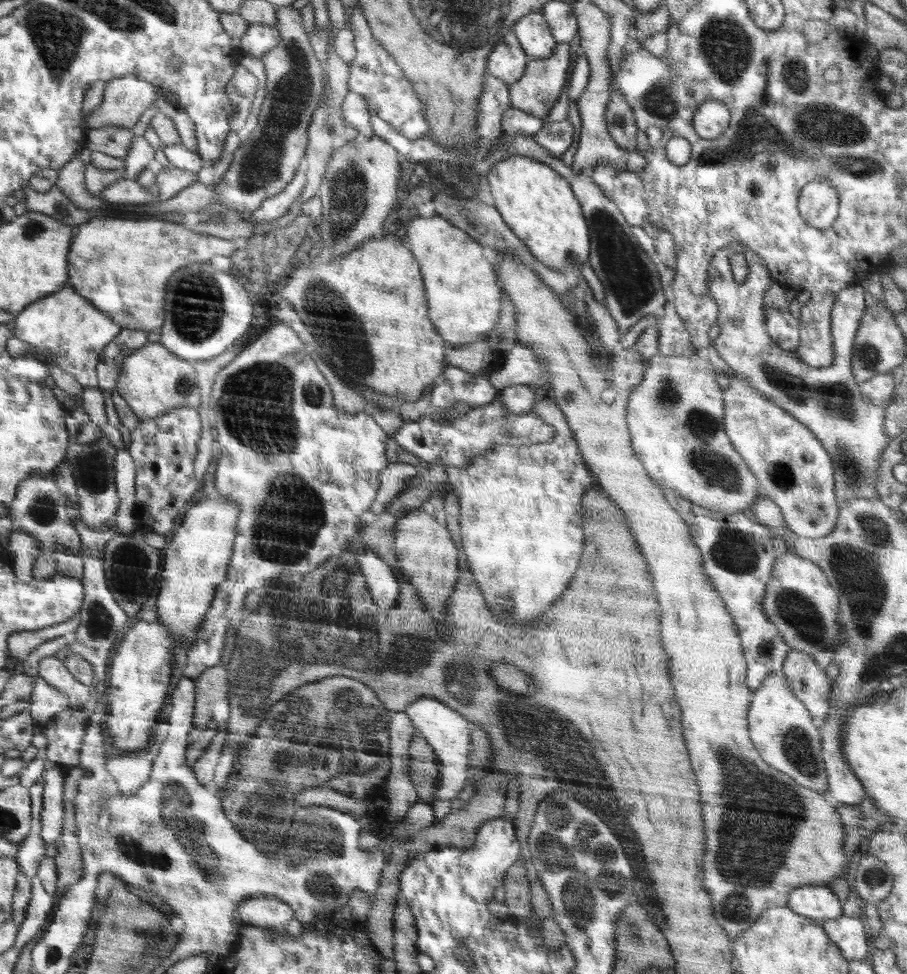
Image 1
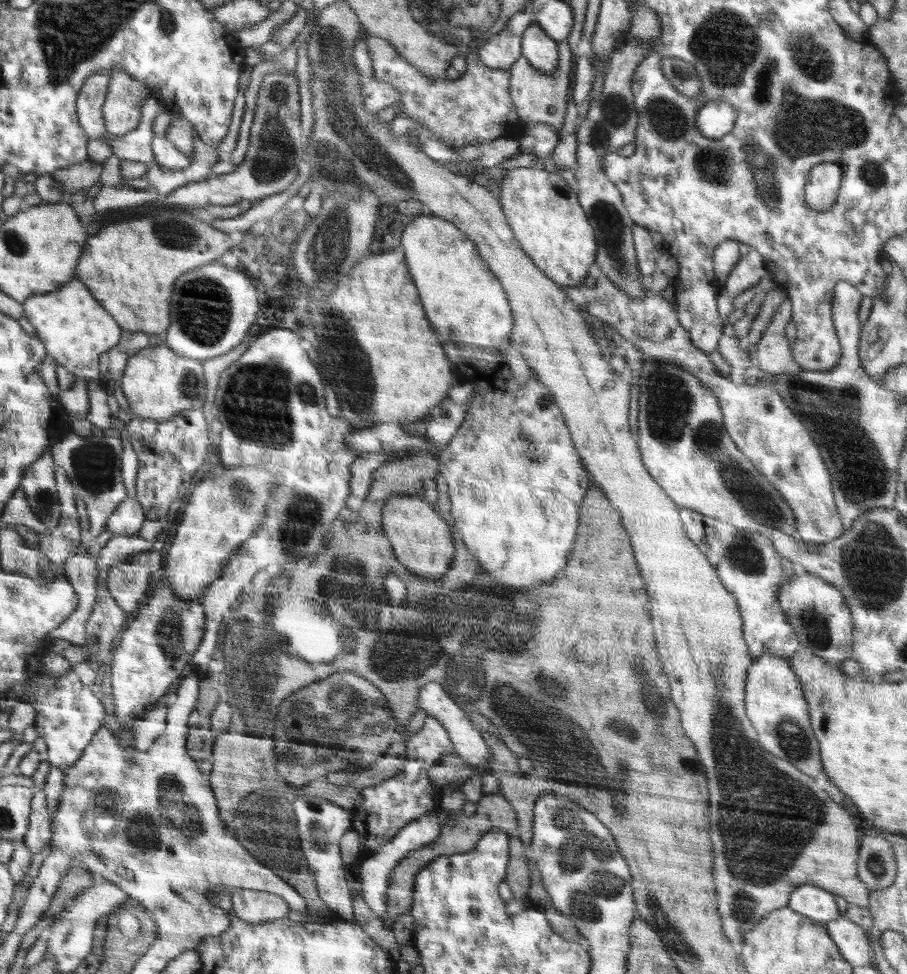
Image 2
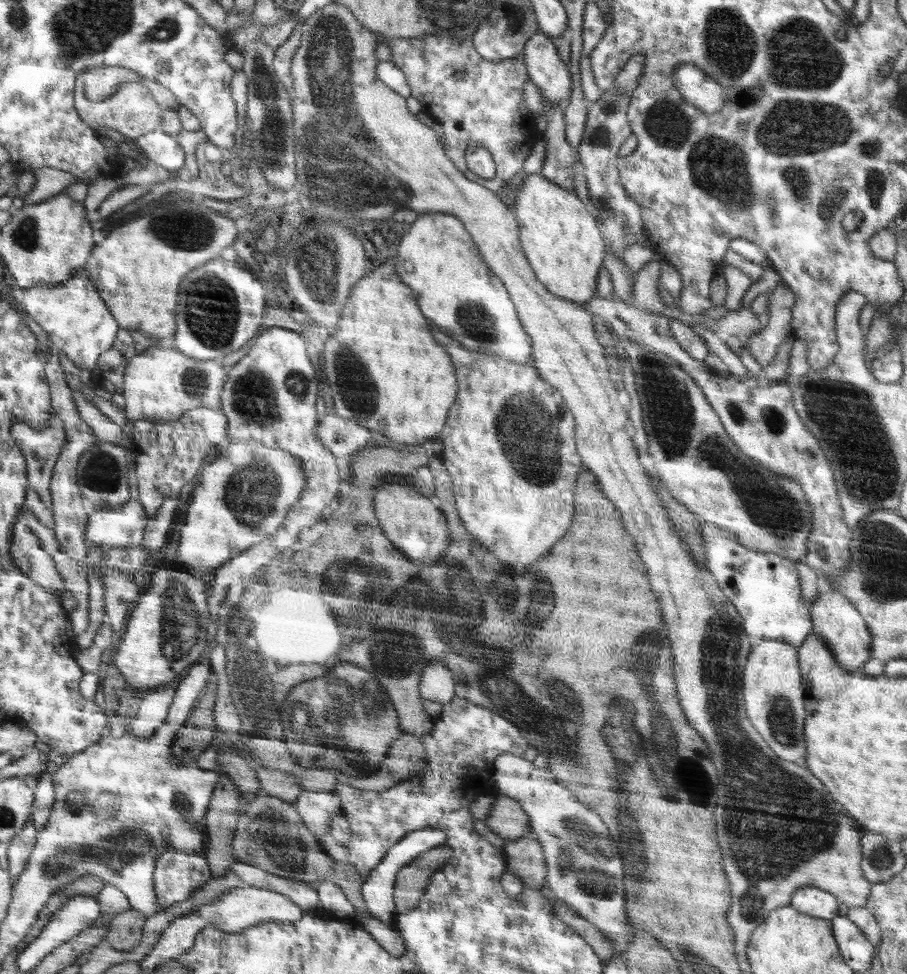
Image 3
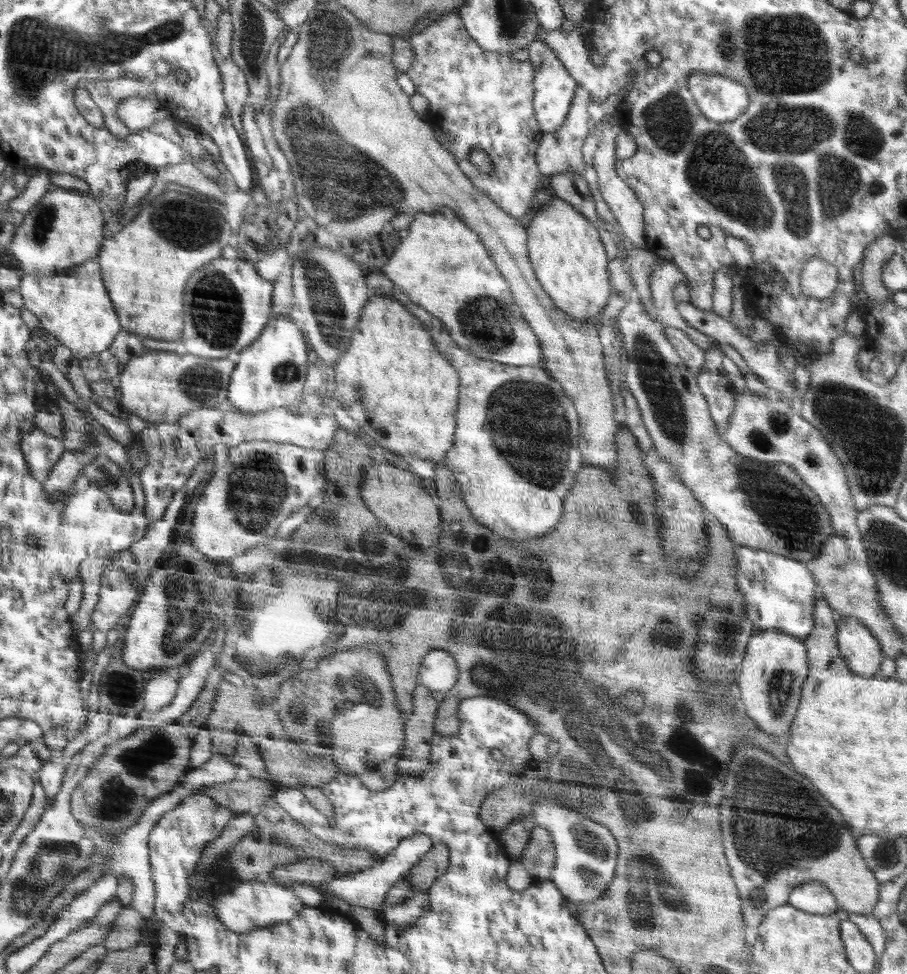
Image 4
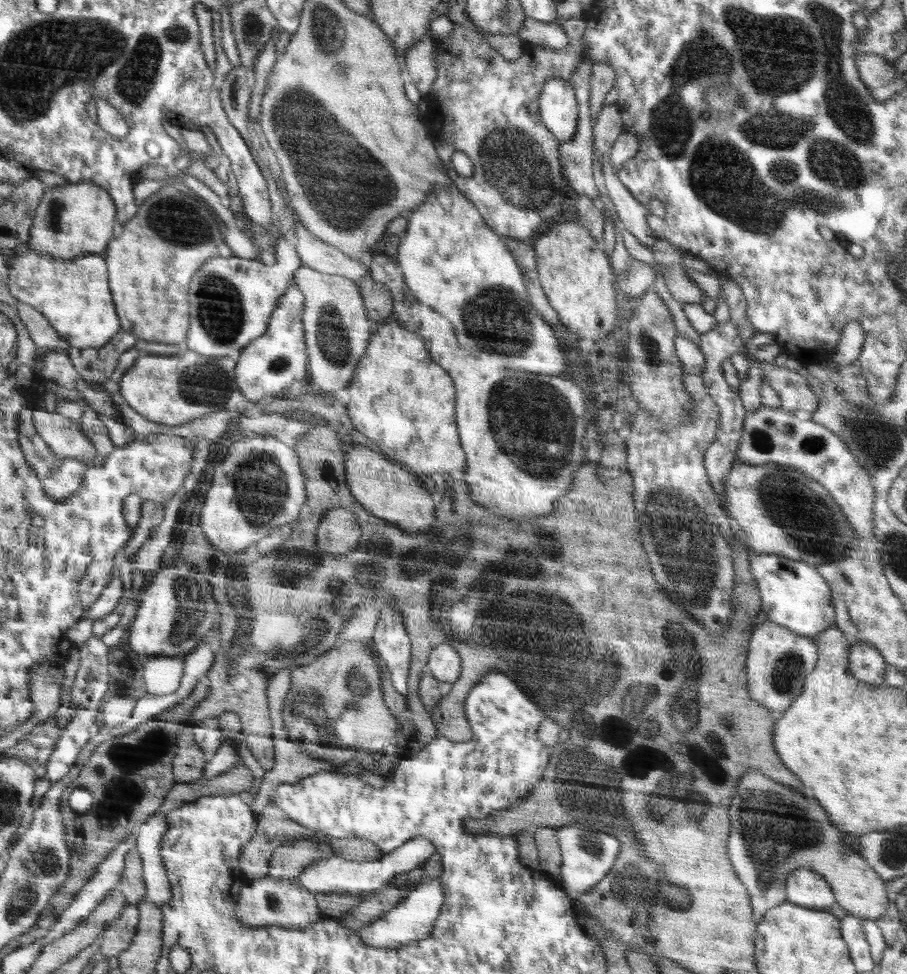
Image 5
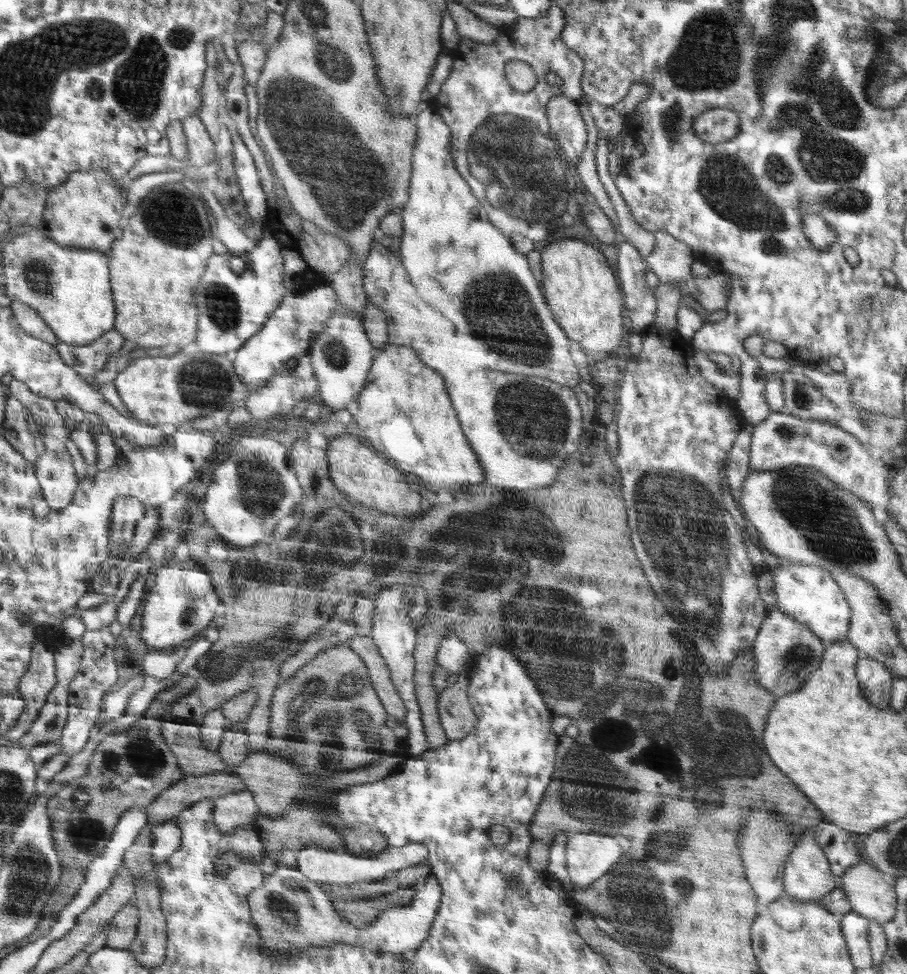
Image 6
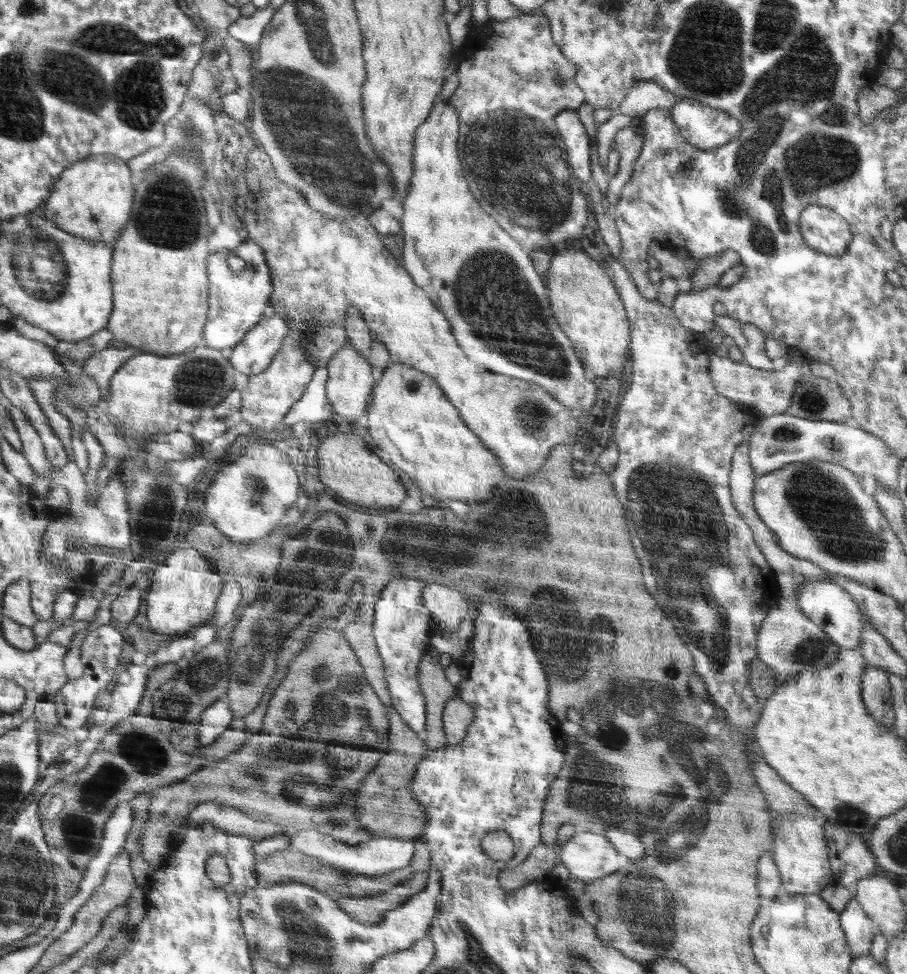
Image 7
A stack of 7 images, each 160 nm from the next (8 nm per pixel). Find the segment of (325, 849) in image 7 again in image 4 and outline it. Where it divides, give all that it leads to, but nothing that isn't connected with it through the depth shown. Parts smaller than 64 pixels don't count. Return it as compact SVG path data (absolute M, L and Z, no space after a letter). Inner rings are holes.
M424 834L413 835L412 837L402 839L398 847L392 850L391 854L388 854L388 856L380 860L375 866L358 873L337 876L325 882L320 889L313 885L298 882L293 884L281 883L281 885L295 892L305 907L321 906L325 900L327 903L330 903L334 898L337 898L348 902L351 906L372 909L377 911L378 914L381 914L384 912L384 900L386 900L388 889L396 881L399 881L408 874L424 855L432 849L434 842L434 840Z

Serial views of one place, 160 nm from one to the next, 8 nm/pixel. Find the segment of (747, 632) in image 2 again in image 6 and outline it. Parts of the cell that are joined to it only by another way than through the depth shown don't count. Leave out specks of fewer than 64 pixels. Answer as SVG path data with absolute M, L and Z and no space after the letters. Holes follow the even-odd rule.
M785 560L781 566L768 570L774 581L777 605L785 615L791 616L797 623L805 624L826 644L829 642L845 642L847 640L851 608L844 593L840 590L831 574L822 567L813 564L793 563Z

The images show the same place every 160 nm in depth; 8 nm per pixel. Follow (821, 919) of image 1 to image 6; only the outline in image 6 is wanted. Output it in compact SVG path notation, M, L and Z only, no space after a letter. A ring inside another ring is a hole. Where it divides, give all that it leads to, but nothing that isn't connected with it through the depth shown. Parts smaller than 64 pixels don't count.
M805 829L800 834L800 840L785 865L784 895L804 902L820 903L825 894L837 887L838 878L832 875L811 829Z

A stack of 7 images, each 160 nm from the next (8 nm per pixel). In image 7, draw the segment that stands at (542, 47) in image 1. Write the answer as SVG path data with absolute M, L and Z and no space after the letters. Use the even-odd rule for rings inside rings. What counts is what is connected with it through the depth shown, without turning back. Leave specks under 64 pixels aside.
M565 108L555 118L562 142L566 147L567 162L578 182L591 182L589 148L591 140L580 122L576 109Z

